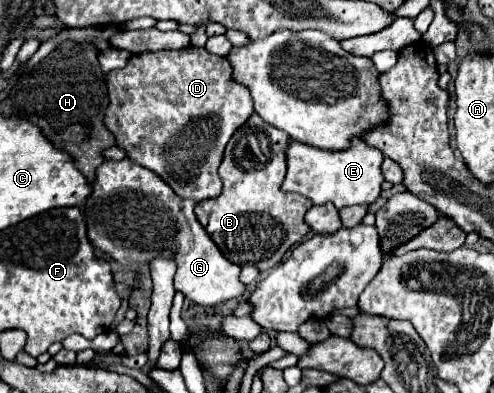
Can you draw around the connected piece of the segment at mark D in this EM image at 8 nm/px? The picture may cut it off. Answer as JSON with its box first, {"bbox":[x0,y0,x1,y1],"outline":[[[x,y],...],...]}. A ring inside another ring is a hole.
{"bbox":[105,46,253,202],"outline":[[[187,46],[181,50],[161,50],[161,52],[141,52],[141,54],[133,54],[125,68],[119,68],[119,70],[113,70],[107,74],[107,88],[109,88],[109,106],[105,110],[105,126],[109,132],[113,132],[113,136],[117,140],[115,144],[129,156],[131,162],[141,164],[141,166],[149,168],[151,172],[155,172],[157,176],[161,176],[175,190],[175,194],[179,198],[191,198],[191,200],[199,202],[199,200],[221,194],[221,178],[217,174],[217,168],[221,164],[223,150],[225,150],[229,138],[235,134],[235,130],[239,126],[243,126],[249,120],[249,116],[253,114],[253,104],[249,100],[249,92],[245,92],[245,88],[241,88],[241,84],[233,84],[227,58],[221,58],[221,56],[207,52],[203,46],[201,48]]]}

